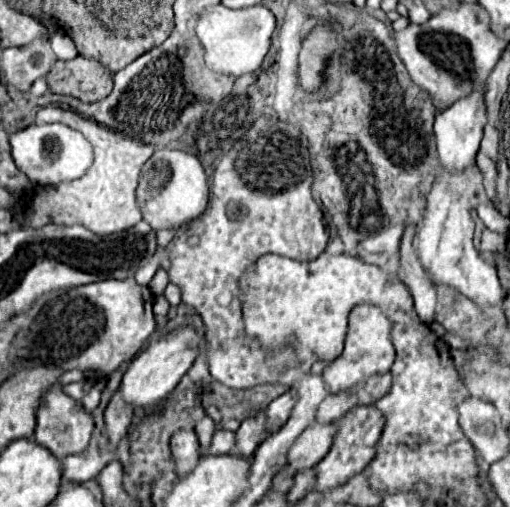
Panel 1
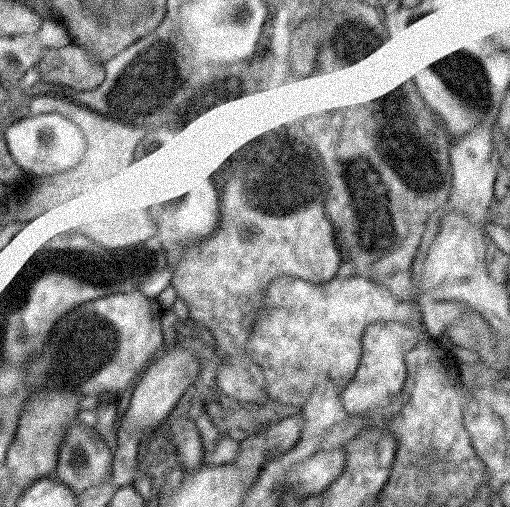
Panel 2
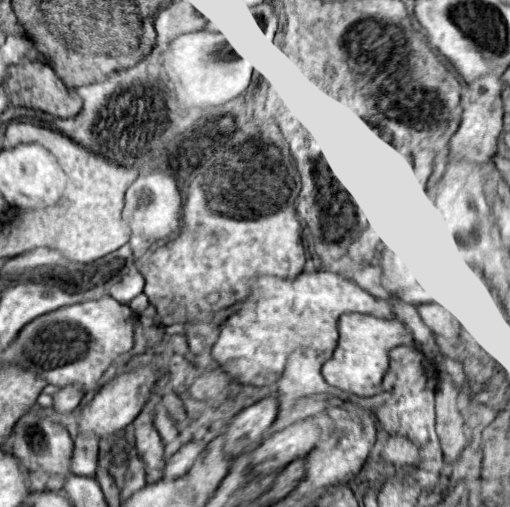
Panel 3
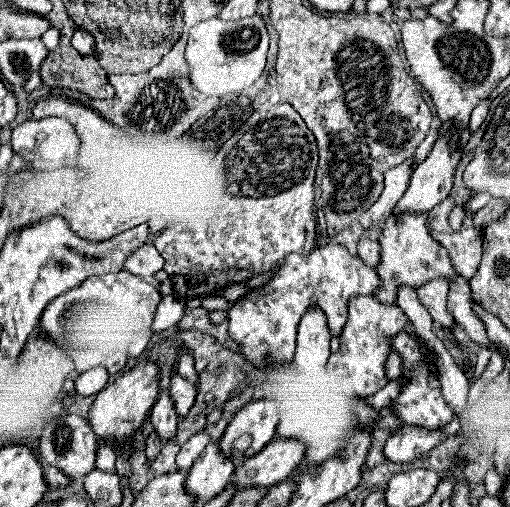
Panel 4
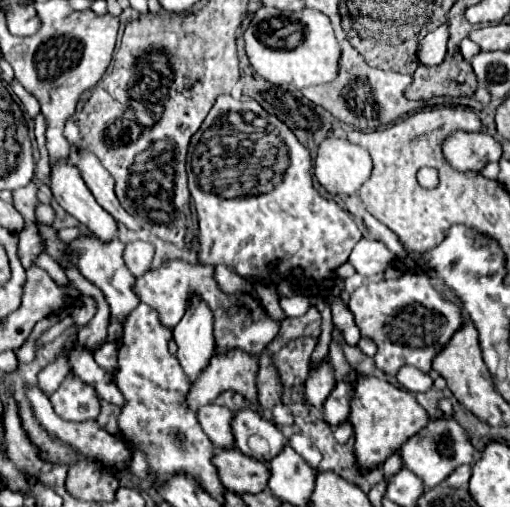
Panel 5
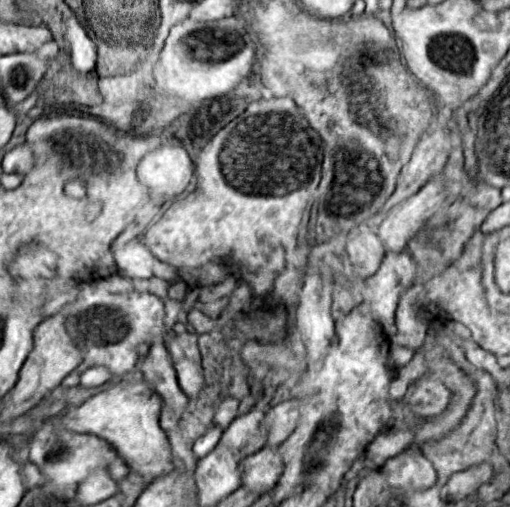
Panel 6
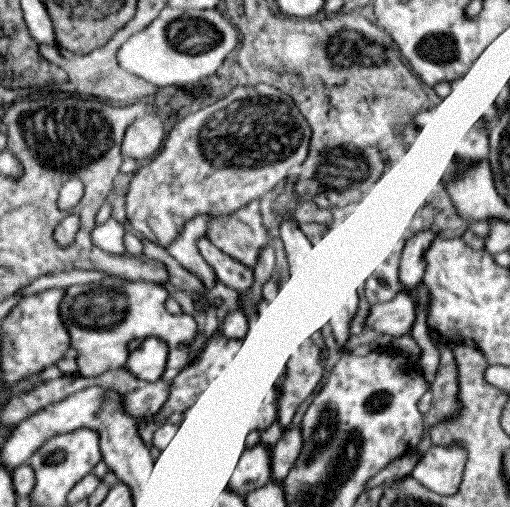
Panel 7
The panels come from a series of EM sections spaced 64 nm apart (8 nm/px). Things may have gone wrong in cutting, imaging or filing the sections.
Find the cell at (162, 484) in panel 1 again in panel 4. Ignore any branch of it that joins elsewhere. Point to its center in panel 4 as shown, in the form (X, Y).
(153, 444)

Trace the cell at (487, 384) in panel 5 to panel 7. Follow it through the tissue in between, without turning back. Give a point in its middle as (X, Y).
(31, 336)

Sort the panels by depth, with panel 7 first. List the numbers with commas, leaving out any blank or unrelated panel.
7, 6, 5, 4, 3, 2, 1

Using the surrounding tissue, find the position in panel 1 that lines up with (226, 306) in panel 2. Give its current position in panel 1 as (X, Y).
(216, 289)

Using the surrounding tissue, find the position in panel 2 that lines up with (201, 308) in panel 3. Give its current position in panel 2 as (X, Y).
(229, 307)

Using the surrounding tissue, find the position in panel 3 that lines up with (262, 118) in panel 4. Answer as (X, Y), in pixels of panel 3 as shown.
(244, 136)

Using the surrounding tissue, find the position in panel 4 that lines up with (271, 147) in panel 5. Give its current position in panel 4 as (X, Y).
(238, 156)

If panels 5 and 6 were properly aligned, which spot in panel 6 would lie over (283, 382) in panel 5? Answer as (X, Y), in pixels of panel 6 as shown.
(226, 377)

